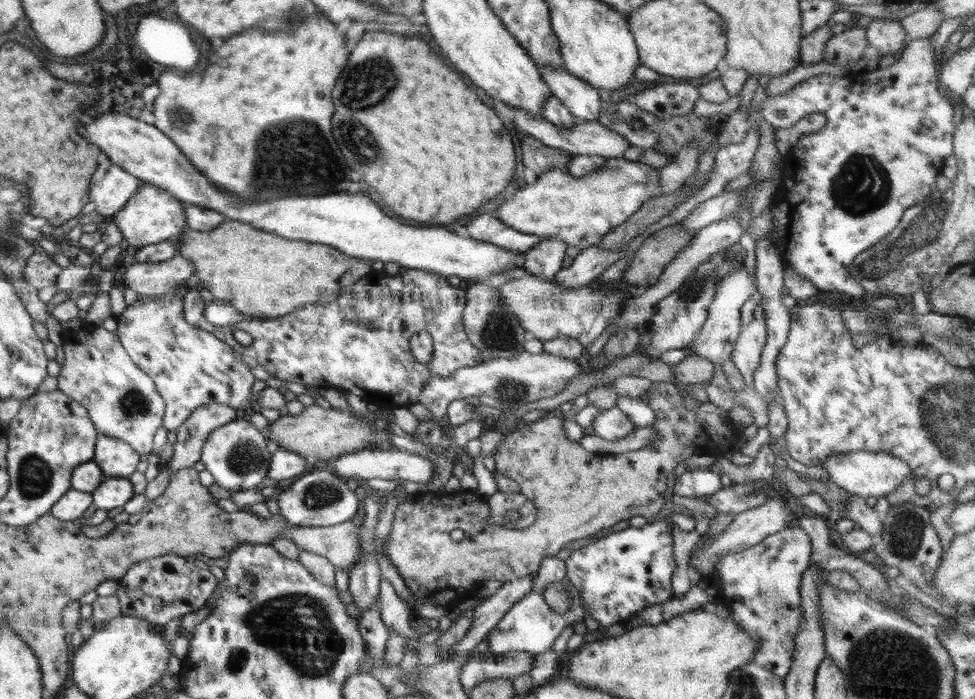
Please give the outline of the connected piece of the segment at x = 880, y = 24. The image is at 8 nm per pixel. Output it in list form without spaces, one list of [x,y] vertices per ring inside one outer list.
[[[876,19],[873,20],[868,27],[865,28],[866,36],[869,42],[870,48],[876,50],[876,54],[879,57],[882,56],[893,56],[900,50],[900,56],[902,55],[903,49],[909,44],[906,31],[904,27],[898,22],[890,19]]]

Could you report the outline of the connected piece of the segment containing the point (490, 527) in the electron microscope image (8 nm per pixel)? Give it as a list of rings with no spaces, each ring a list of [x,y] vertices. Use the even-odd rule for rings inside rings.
[[[652,382],[652,388],[648,389],[643,395],[640,396],[640,398],[641,397],[647,398],[647,405],[654,410],[655,420],[651,426],[657,430],[657,437],[651,441],[648,441],[644,448],[638,450],[618,454],[589,455],[587,450],[584,450],[584,448],[578,444],[578,441],[568,440],[568,437],[566,434],[564,434],[563,429],[565,417],[558,412],[546,414],[544,417],[534,421],[533,423],[521,425],[517,431],[505,435],[504,441],[502,441],[502,443],[498,445],[497,450],[495,450],[494,457],[496,460],[496,471],[499,471],[500,474],[504,474],[504,476],[508,476],[512,478],[512,480],[515,480],[519,484],[520,493],[524,494],[528,498],[528,501],[532,502],[532,505],[537,508],[536,520],[534,520],[532,525],[527,526],[526,528],[521,528],[519,531],[513,531],[510,529],[504,529],[502,526],[499,527],[497,524],[488,524],[482,530],[482,520],[476,520],[476,518],[472,518],[472,522],[474,522],[474,524],[470,522],[470,518],[468,518],[468,500],[472,500],[472,498],[468,498],[468,496],[464,496],[464,494],[456,493],[456,496],[451,496],[450,494],[448,495],[445,493],[425,492],[409,502],[400,504],[400,506],[398,506],[398,508],[395,510],[395,515],[391,526],[390,540],[386,539],[383,542],[381,550],[383,550],[383,553],[396,567],[398,574],[400,576],[404,576],[406,586],[410,591],[409,597],[407,600],[404,600],[407,603],[410,618],[414,616],[420,616],[418,613],[418,608],[420,608],[420,605],[424,604],[424,602],[428,602],[428,604],[434,604],[435,606],[445,607],[446,605],[450,604],[451,601],[457,599],[461,592],[472,588],[473,584],[479,584],[481,581],[500,580],[500,582],[505,583],[528,575],[534,575],[540,568],[541,562],[546,557],[563,556],[564,554],[562,552],[562,546],[564,546],[566,543],[569,543],[572,540],[576,541],[580,540],[580,538],[590,537],[602,529],[608,529],[610,526],[614,526],[614,524],[620,522],[620,520],[629,520],[635,516],[643,516],[651,521],[653,519],[659,518],[665,511],[664,506],[666,504],[666,494],[664,493],[669,490],[668,476],[672,474],[672,471],[678,462],[686,461],[693,454],[705,454],[713,457],[716,455],[723,455],[725,452],[730,452],[733,450],[736,442],[738,442],[740,430],[734,425],[732,420],[727,419],[723,415],[723,409],[710,402],[702,403],[693,411],[689,411],[686,409],[684,400],[680,396],[678,389],[670,382]],[[452,530],[462,530],[462,532],[464,532],[464,537],[458,541],[453,540],[450,537]]]

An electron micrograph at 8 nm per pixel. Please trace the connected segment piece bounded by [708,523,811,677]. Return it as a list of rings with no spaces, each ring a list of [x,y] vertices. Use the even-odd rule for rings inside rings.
[[[793,523],[754,546],[724,555],[708,576],[710,582],[719,584],[716,601],[727,608],[734,622],[750,636],[761,638],[751,662],[776,676],[785,677],[792,664],[794,637],[801,621],[801,582],[810,563],[810,537]]]

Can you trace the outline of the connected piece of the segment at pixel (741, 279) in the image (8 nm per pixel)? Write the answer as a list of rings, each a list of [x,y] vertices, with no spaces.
[[[744,264],[742,268],[738,268],[736,272],[730,272],[726,276],[726,280],[720,280],[718,286],[716,286],[716,296],[708,307],[707,320],[702,325],[702,328],[697,332],[694,343],[692,346],[692,352],[685,351],[684,348],[674,348],[668,352],[662,354],[660,360],[665,364],[674,368],[678,362],[682,362],[684,358],[690,358],[690,356],[698,356],[709,359],[715,365],[726,361],[733,352],[735,342],[739,337],[740,331],[743,328],[740,325],[740,308],[746,300],[755,298],[757,295],[757,287],[755,286],[754,276],[750,276],[746,272]]]

